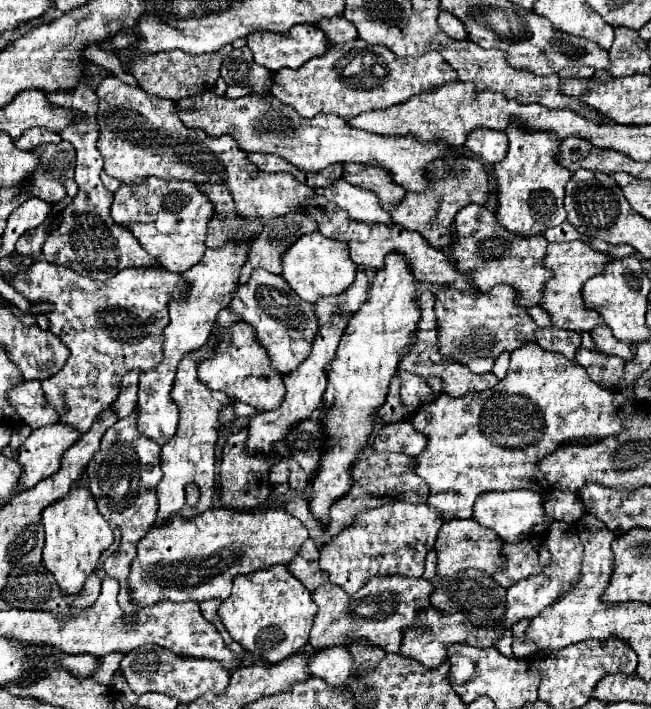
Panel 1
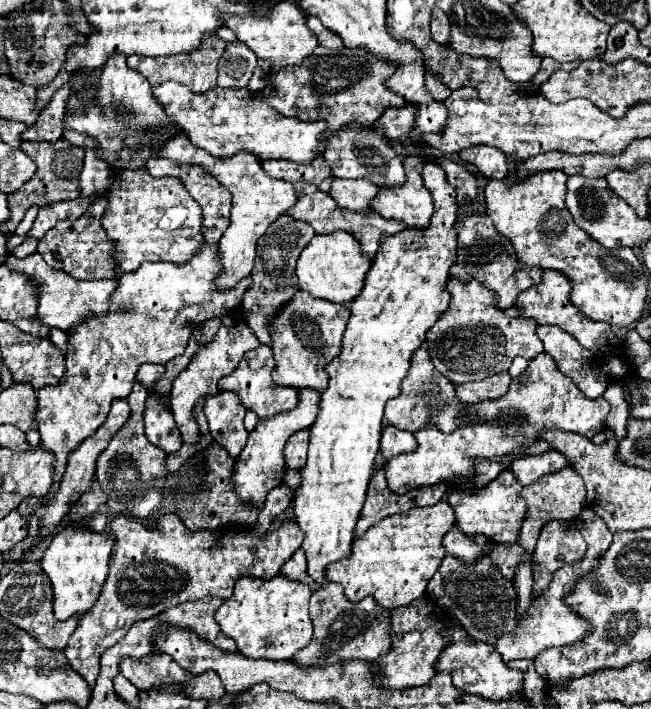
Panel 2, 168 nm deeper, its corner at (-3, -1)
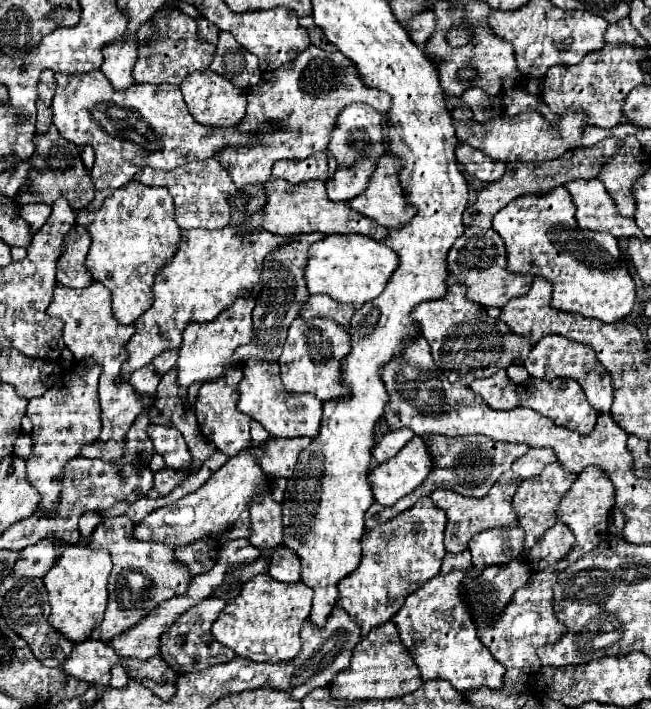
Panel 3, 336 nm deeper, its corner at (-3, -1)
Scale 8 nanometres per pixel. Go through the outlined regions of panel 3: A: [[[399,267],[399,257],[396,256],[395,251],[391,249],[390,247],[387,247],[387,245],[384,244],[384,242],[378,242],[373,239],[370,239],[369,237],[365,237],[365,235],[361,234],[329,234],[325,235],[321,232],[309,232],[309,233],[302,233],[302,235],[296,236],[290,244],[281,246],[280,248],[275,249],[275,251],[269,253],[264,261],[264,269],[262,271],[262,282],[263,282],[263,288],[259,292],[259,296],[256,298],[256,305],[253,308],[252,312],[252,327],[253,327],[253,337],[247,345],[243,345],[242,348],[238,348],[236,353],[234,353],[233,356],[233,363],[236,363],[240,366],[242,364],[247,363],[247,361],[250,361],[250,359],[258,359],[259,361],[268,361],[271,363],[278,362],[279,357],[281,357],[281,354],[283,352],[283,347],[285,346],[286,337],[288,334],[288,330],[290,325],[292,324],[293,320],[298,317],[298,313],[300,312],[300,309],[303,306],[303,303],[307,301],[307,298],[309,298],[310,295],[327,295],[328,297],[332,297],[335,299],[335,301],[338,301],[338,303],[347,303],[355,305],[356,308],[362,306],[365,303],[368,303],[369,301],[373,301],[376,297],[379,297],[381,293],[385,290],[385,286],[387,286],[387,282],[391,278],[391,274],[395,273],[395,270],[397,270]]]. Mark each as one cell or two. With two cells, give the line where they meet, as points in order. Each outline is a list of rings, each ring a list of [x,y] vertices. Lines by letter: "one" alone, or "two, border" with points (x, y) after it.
A: two, border (326, 236), (317, 240), (307, 250), (304, 275), (307, 290), (310, 294)

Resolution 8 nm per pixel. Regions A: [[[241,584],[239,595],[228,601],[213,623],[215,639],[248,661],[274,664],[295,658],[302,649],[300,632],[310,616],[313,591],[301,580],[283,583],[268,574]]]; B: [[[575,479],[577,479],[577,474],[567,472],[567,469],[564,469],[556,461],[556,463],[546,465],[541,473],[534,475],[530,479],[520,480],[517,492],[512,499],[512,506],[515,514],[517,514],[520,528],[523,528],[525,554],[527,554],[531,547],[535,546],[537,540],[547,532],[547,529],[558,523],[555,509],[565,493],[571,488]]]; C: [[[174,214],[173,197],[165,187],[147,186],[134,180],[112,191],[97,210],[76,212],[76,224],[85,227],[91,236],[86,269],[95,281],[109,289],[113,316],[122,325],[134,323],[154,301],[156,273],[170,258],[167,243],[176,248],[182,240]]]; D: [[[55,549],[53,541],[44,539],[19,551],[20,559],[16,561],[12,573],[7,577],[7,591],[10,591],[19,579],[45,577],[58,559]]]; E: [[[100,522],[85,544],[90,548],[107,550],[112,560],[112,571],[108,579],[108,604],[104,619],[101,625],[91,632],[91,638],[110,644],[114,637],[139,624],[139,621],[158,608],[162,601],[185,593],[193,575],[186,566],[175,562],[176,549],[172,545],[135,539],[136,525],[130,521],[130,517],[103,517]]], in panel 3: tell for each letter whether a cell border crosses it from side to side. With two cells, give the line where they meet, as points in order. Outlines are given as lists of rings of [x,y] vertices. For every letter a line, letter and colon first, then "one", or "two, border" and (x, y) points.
A: one
B: one
C: one
D: one
E: one

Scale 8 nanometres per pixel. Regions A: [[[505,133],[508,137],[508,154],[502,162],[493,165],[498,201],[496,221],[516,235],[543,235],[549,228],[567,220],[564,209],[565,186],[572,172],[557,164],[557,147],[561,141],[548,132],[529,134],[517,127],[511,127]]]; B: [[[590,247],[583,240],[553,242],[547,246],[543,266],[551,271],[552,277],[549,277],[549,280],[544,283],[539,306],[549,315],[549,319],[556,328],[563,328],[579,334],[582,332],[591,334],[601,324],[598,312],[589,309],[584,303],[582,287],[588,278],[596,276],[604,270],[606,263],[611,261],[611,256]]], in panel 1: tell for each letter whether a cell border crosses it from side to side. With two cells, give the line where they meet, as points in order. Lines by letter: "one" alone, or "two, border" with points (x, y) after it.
A: one
B: one

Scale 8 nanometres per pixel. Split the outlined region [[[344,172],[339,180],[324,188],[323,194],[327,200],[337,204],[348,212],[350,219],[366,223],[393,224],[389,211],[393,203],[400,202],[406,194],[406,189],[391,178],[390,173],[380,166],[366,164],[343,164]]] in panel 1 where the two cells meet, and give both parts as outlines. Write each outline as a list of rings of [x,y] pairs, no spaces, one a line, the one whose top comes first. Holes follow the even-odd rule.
[[[347,163],[343,166],[341,177],[355,186],[375,192],[384,210],[390,211],[393,203],[400,202],[406,194],[406,189],[396,184],[385,168],[358,163]]]
[[[342,177],[324,188],[323,194],[327,200],[348,212],[352,220],[393,224],[389,211],[384,210],[375,192],[355,186]]]

